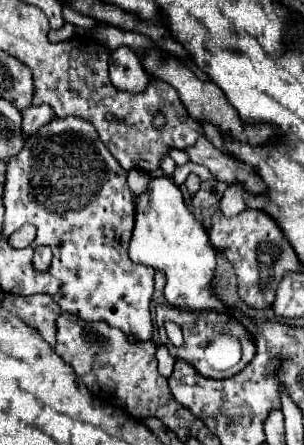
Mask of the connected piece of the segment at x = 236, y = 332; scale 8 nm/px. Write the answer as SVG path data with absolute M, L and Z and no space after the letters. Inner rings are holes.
M159 304L159 306L155 308L155 320L157 320L157 326L159 326L161 344L167 346L169 354L173 354L175 358L181 358L181 360L193 364L195 370L197 370L201 376L205 376L205 378L215 378L215 380L231 378L231 376L235 376L237 372L241 372L241 370L251 362L251 358L253 358L253 338L251 338L251 334L249 334L237 320L233 320L231 316L227 316L227 312L225 312L225 314L219 314L219 312L189 312L189 310L179 310L179 308L175 308L175 306L169 306L169 304ZM165 320L173 320L175 324L181 326L183 338L185 338L185 344L183 344L181 348L175 348L173 344L169 344L169 340L167 340L167 336L165 336L165 330L163 330L163 322L165 322ZM219 334L229 334L229 336L237 338L237 340L241 342L241 348L243 348L243 358L241 358L241 362L239 362L237 366L233 366L231 370L223 370L223 372L221 372L221 370L213 370L213 368L205 362L205 348L207 348L207 344L209 344L215 336L219 336Z

